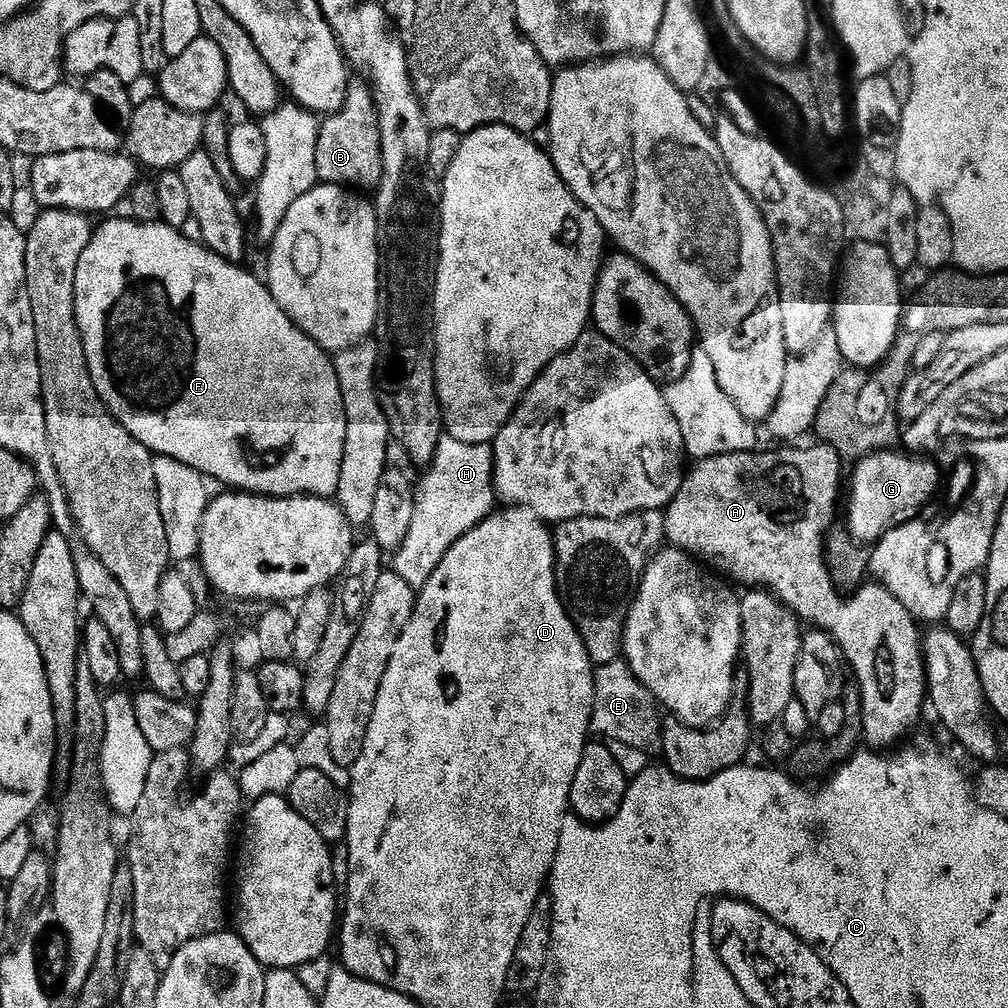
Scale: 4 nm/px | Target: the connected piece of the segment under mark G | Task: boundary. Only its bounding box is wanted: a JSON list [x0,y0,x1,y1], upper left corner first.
[846,451,941,546]

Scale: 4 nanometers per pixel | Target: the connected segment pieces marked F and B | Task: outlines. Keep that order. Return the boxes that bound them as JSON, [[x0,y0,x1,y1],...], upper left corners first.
[[76,218,346,498],[316,83,380,190]]

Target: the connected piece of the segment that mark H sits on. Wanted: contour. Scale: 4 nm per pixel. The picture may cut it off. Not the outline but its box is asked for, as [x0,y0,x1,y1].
[394,434,498,590]

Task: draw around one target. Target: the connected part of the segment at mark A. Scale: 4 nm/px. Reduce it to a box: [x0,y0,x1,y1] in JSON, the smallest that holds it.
[664,442,928,750]

